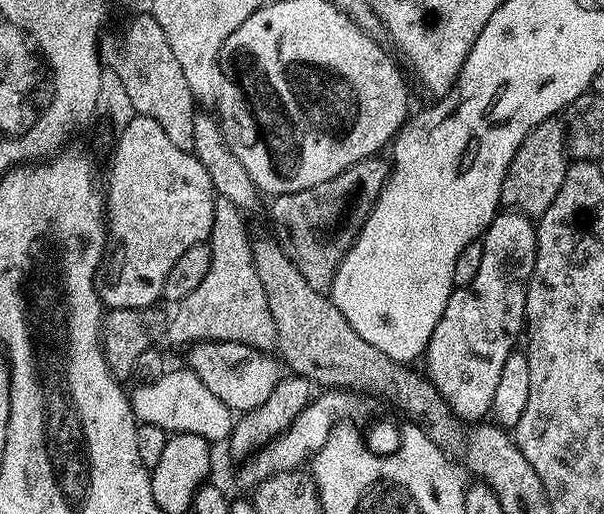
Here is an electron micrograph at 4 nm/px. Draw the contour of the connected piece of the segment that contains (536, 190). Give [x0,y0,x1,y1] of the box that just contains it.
[501,117,570,219]

